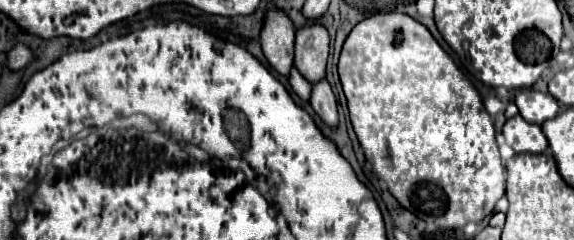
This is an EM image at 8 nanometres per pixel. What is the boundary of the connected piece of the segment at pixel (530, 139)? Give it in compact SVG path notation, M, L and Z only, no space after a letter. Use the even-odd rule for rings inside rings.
M521 115L507 119L503 135L515 153L543 153L547 149L547 137L543 135L541 127L527 123Z

